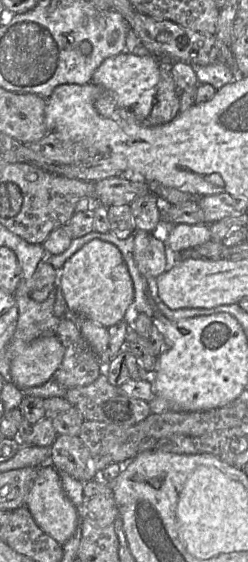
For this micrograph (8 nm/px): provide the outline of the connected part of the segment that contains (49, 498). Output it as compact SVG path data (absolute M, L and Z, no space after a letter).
M52 465L39 466L27 507L36 524L61 545L74 535L80 524L77 508L66 495L60 473Z

